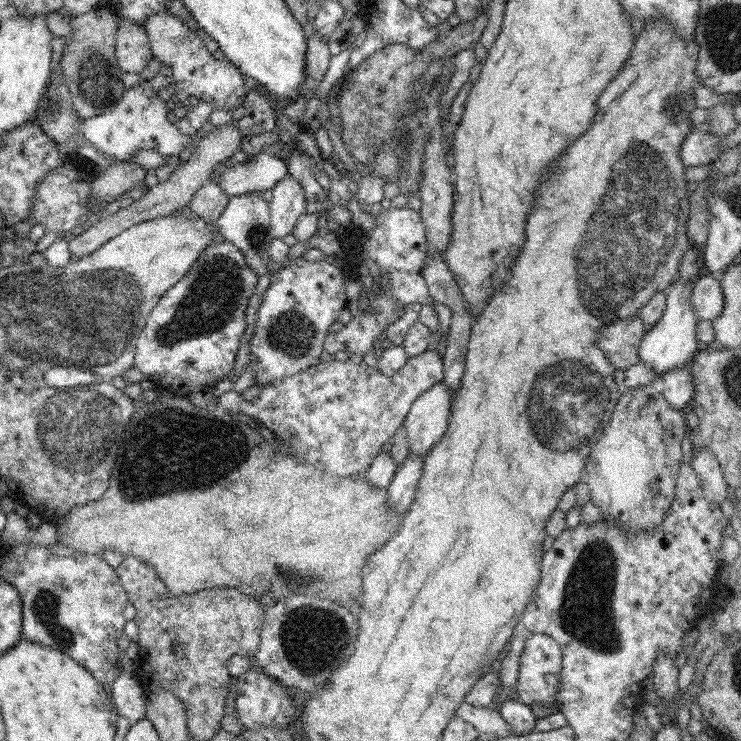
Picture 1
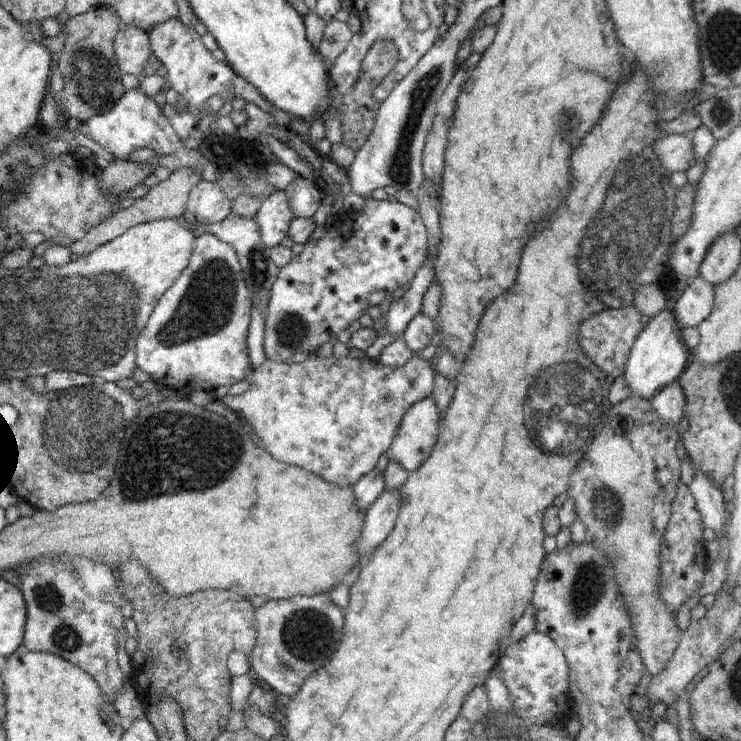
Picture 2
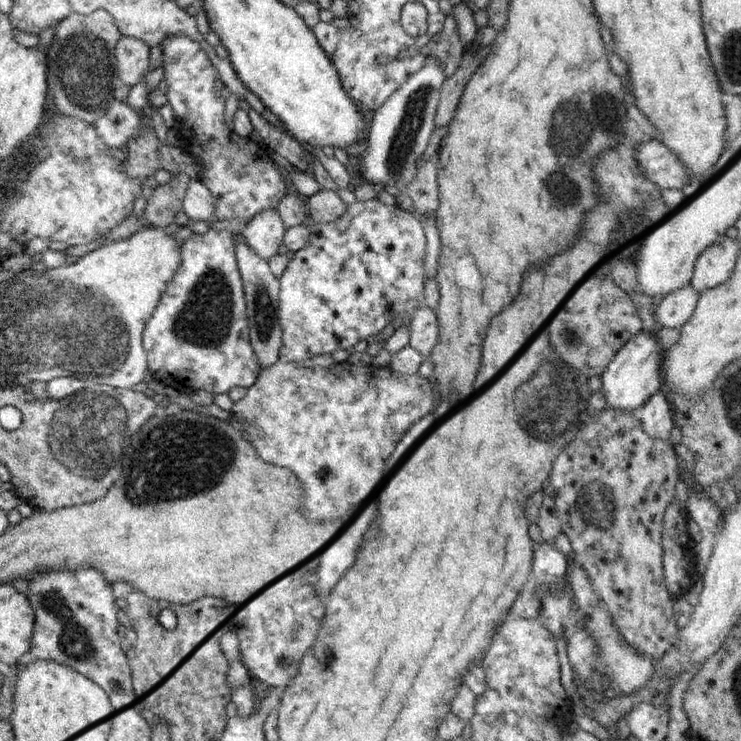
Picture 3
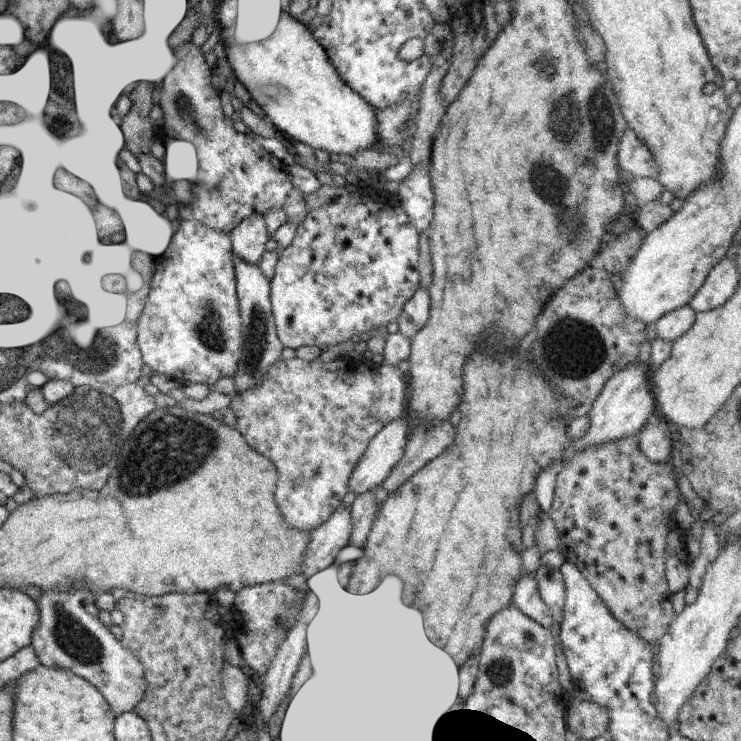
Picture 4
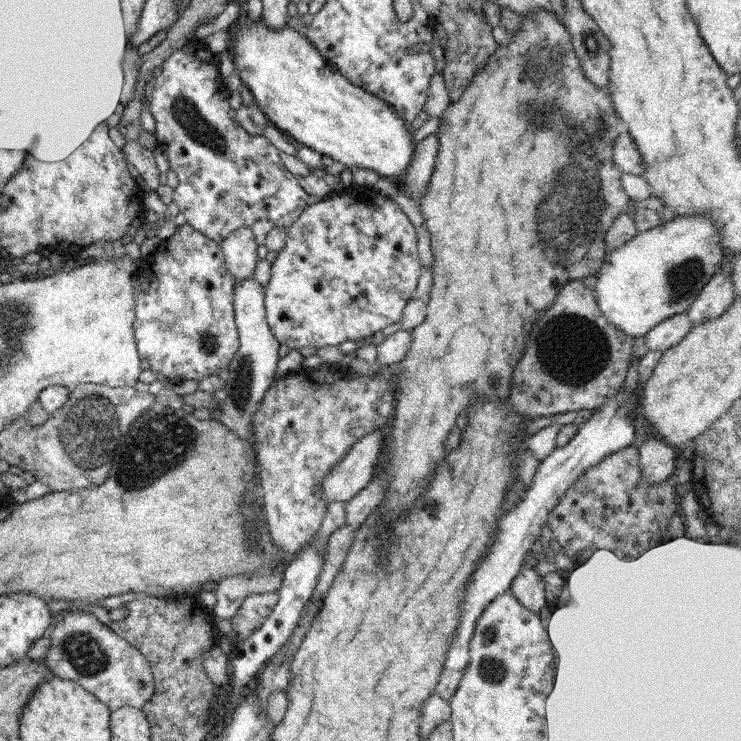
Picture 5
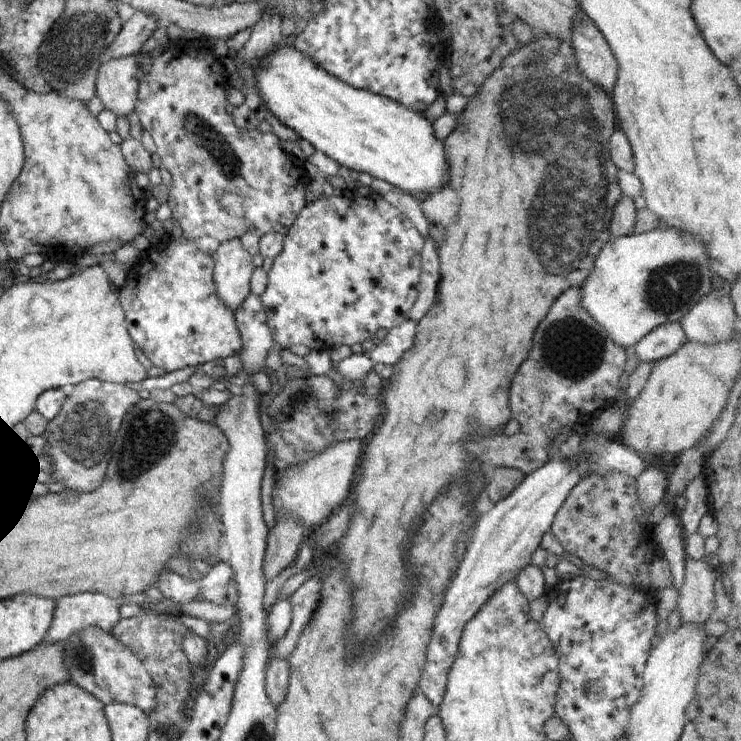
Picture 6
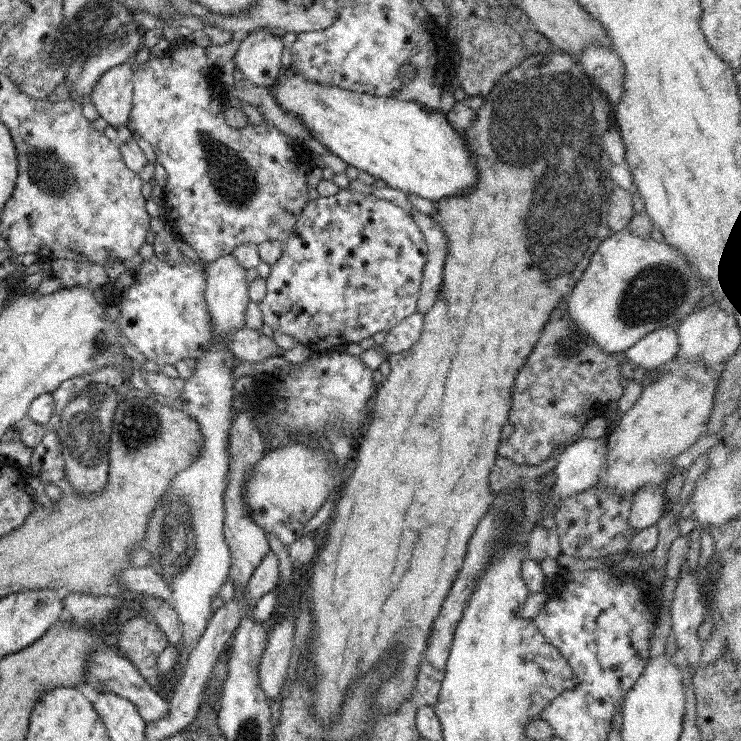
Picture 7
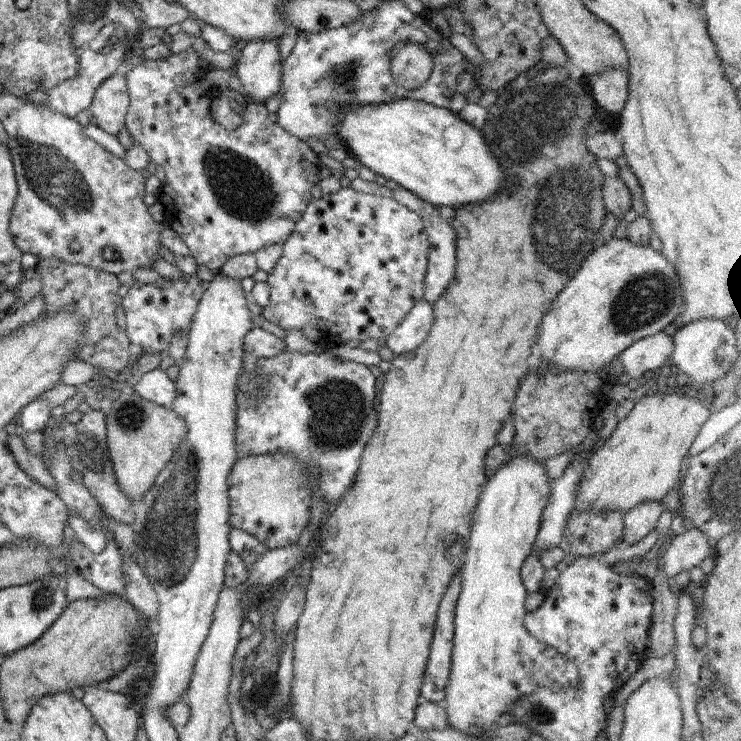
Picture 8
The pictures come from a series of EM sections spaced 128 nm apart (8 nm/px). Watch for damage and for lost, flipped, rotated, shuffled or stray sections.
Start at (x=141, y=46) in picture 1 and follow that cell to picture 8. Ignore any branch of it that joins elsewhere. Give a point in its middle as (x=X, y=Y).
(x=110, y=106)

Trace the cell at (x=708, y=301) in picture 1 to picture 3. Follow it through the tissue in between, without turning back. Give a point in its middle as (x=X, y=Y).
(x=676, y=308)

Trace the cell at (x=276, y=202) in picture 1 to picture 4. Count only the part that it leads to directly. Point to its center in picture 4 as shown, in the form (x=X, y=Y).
(x=249, y=238)

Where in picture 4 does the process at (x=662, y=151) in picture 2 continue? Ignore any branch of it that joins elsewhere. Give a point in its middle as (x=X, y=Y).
(x=634, y=156)

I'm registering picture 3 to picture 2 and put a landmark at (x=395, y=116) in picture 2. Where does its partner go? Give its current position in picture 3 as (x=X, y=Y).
(x=398, y=119)

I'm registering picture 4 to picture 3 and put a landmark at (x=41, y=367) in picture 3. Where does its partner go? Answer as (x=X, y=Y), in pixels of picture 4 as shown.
(x=39, y=365)

